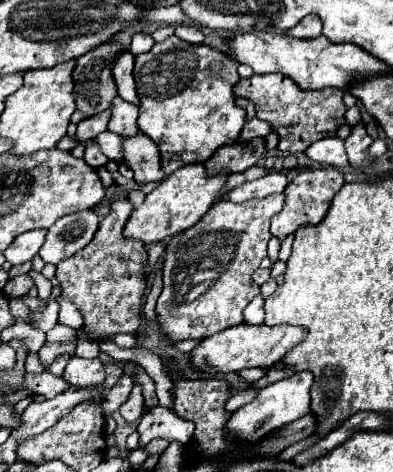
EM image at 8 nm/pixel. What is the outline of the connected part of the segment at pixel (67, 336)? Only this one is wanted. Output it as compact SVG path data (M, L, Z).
M56 326L56 328L58 330L50 330L46 334L48 342L72 342L72 340L76 340L76 332L72 328L68 328L68 326Z

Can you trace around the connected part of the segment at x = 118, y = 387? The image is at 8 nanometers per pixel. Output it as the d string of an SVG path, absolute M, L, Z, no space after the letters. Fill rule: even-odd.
M122 374L122 376L118 378L118 382L112 386L112 390L106 394L106 400L104 400L104 404L102 404L104 414L110 416L114 410L118 410L118 408L128 400L128 394L130 394L132 388L134 388L132 378L130 378L128 374Z

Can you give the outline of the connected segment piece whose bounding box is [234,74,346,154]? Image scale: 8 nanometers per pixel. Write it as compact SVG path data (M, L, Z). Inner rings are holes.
M254 74L248 80L240 80L234 86L236 96L244 96L254 102L256 116L272 124L272 130L278 132L280 142L278 148L288 154L302 154L320 138L334 136L338 126L344 124L346 106L342 102L344 92L326 88L326 90L298 90L290 78L282 78L282 74Z

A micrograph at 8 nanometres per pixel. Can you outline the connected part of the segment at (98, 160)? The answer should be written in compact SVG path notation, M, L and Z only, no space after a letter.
M88 144L86 146L86 154L84 154L84 160L92 166L92 168L100 168L102 164L108 164L108 158L100 152L100 148L94 144Z

